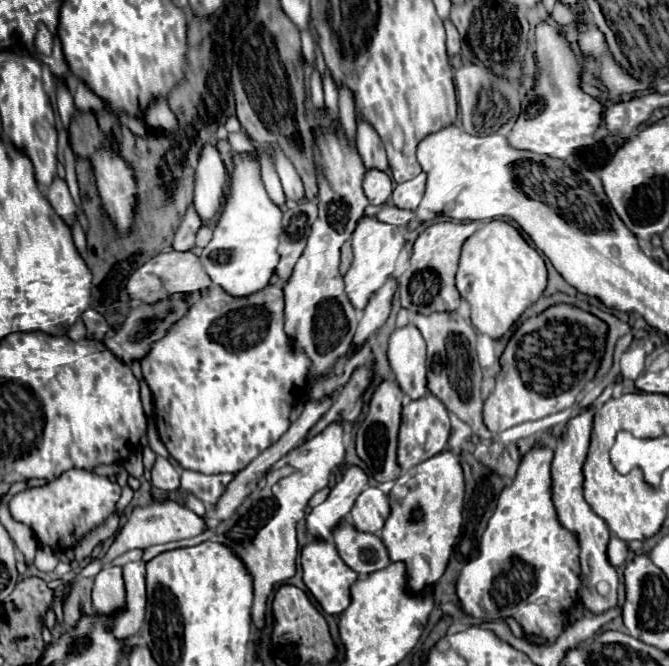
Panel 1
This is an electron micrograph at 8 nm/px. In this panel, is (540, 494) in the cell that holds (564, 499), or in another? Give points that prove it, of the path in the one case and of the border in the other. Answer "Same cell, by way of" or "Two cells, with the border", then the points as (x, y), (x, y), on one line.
Two cells, with the border (553, 446), (554, 458), (551, 466), (552, 499), (561, 524), (567, 530), (575, 532), (578, 536), (581, 577)

